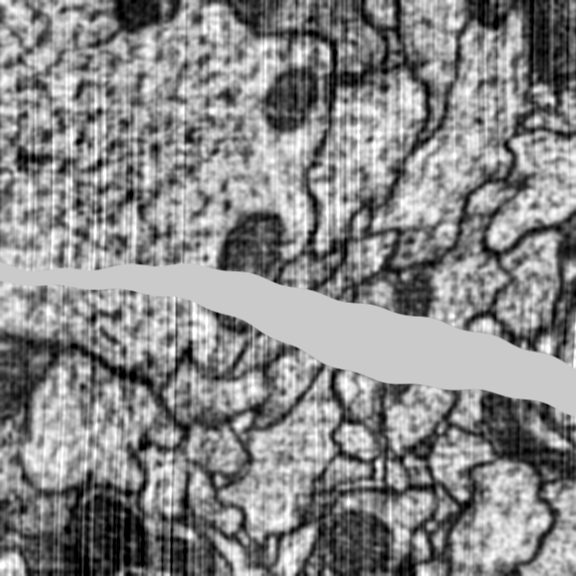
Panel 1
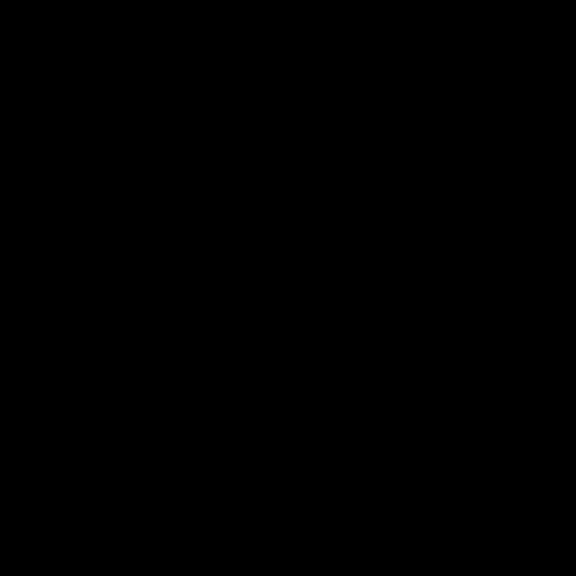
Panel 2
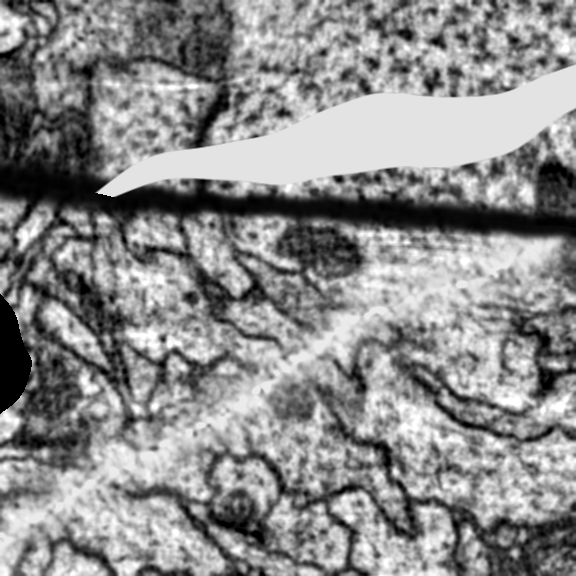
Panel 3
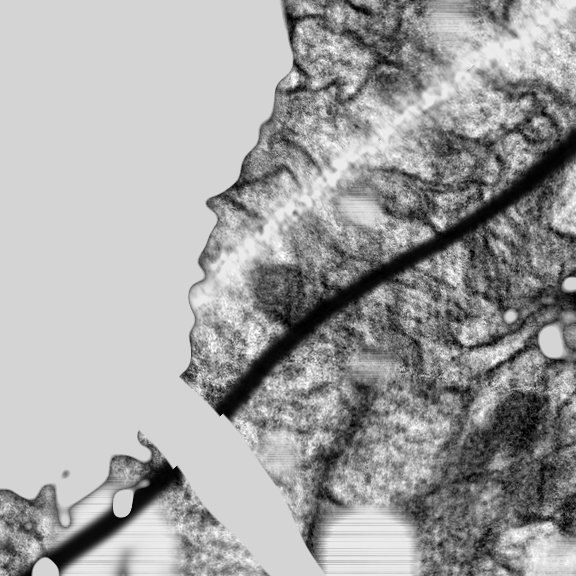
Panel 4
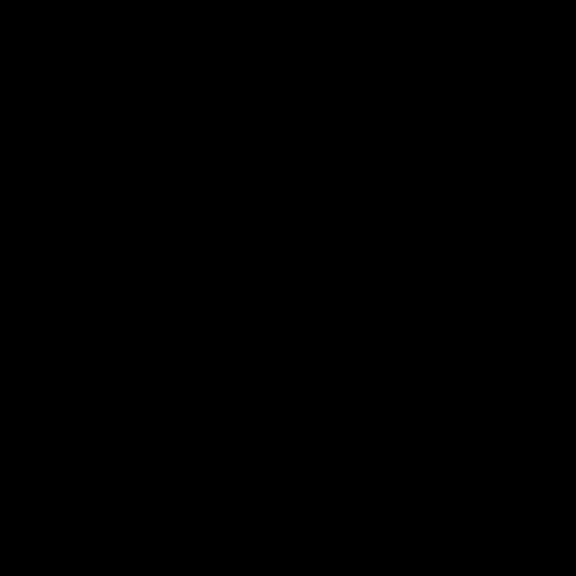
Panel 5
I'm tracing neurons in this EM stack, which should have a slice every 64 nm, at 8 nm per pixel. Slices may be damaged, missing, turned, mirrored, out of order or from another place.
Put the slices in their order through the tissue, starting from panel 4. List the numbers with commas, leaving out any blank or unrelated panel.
4, 3, 1

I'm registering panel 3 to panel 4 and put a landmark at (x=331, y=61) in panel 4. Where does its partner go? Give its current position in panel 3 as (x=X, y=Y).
(x=306, y=532)

